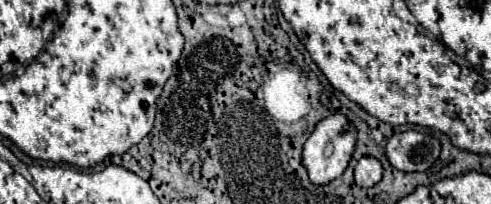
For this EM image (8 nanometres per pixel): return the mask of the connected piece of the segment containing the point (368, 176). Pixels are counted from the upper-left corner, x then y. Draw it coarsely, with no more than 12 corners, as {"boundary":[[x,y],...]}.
{"boundary":[[363,156],[355,166],[355,180],[373,186],[383,166],[375,156]]}

